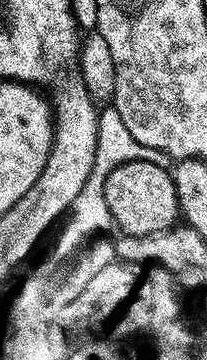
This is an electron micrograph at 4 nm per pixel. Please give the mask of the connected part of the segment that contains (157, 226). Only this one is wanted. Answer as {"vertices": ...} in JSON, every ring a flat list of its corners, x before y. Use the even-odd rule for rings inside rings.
{"vertices":[[138,158,135,162,121,162,119,166,112,168,110,175,106,177,104,198,110,209,113,225,130,234,131,239,164,232,173,227,180,218,174,175,154,161]]}

